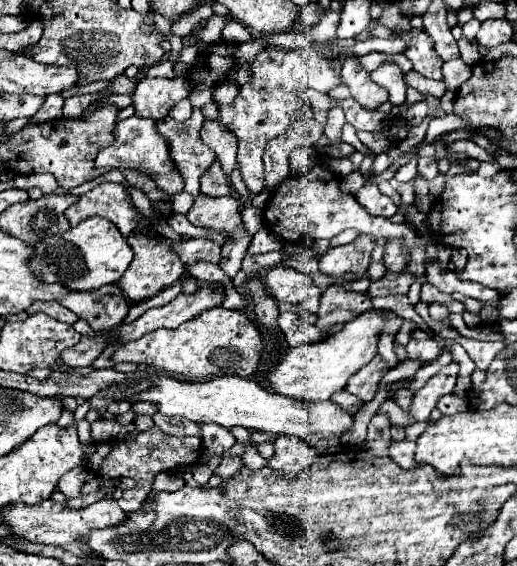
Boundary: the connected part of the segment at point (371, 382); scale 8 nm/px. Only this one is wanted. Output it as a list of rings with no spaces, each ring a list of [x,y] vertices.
[[[375,355],[369,365],[365,365],[357,375],[353,375],[349,379],[349,385],[345,387],[345,391],[351,393],[351,389],[359,389],[359,397],[361,397],[361,400],[370,402],[379,389],[379,383],[381,383],[383,375],[389,369],[391,367],[381,359],[381,355]]]

